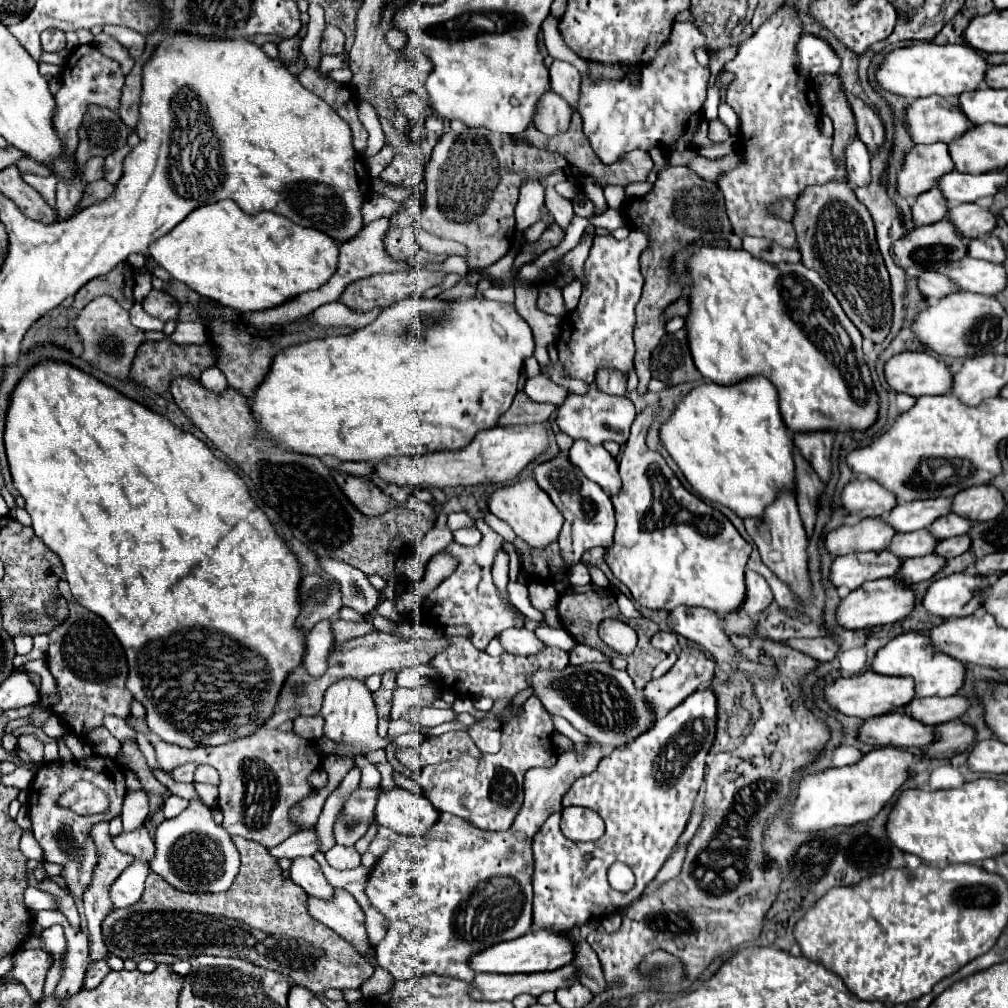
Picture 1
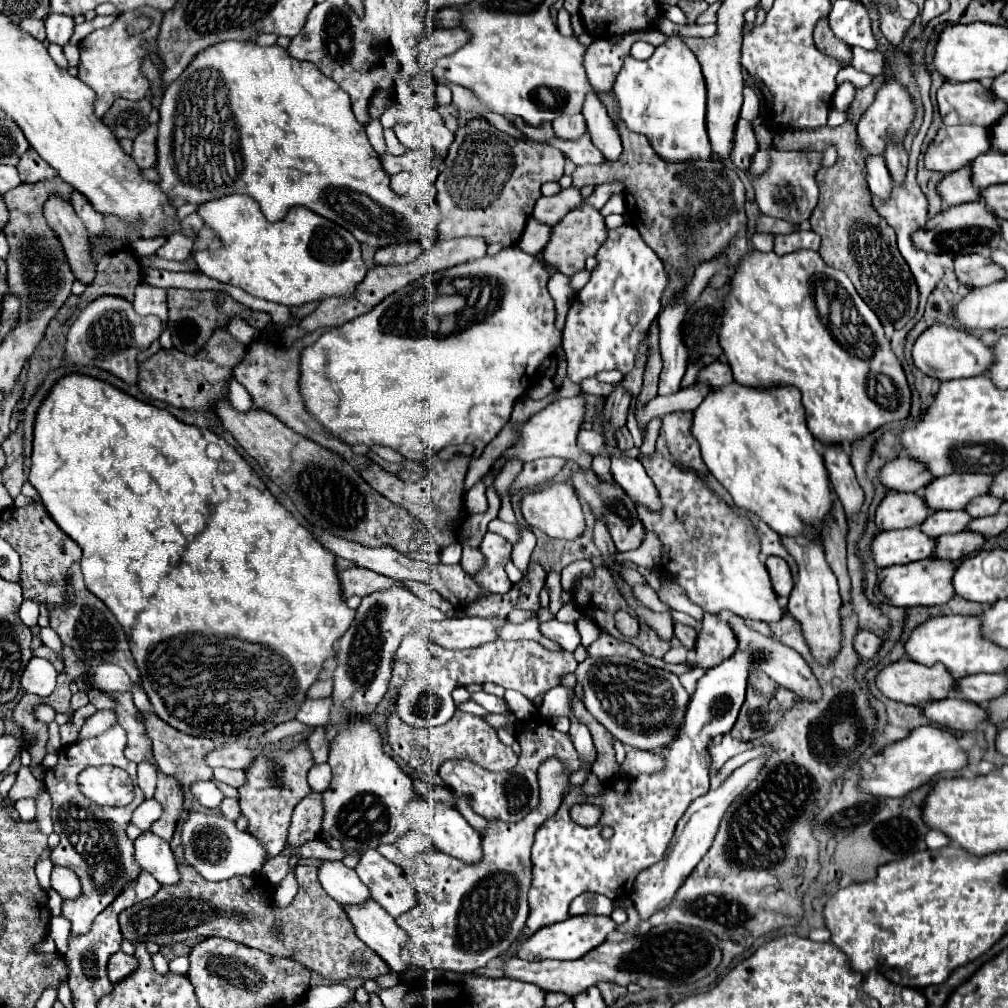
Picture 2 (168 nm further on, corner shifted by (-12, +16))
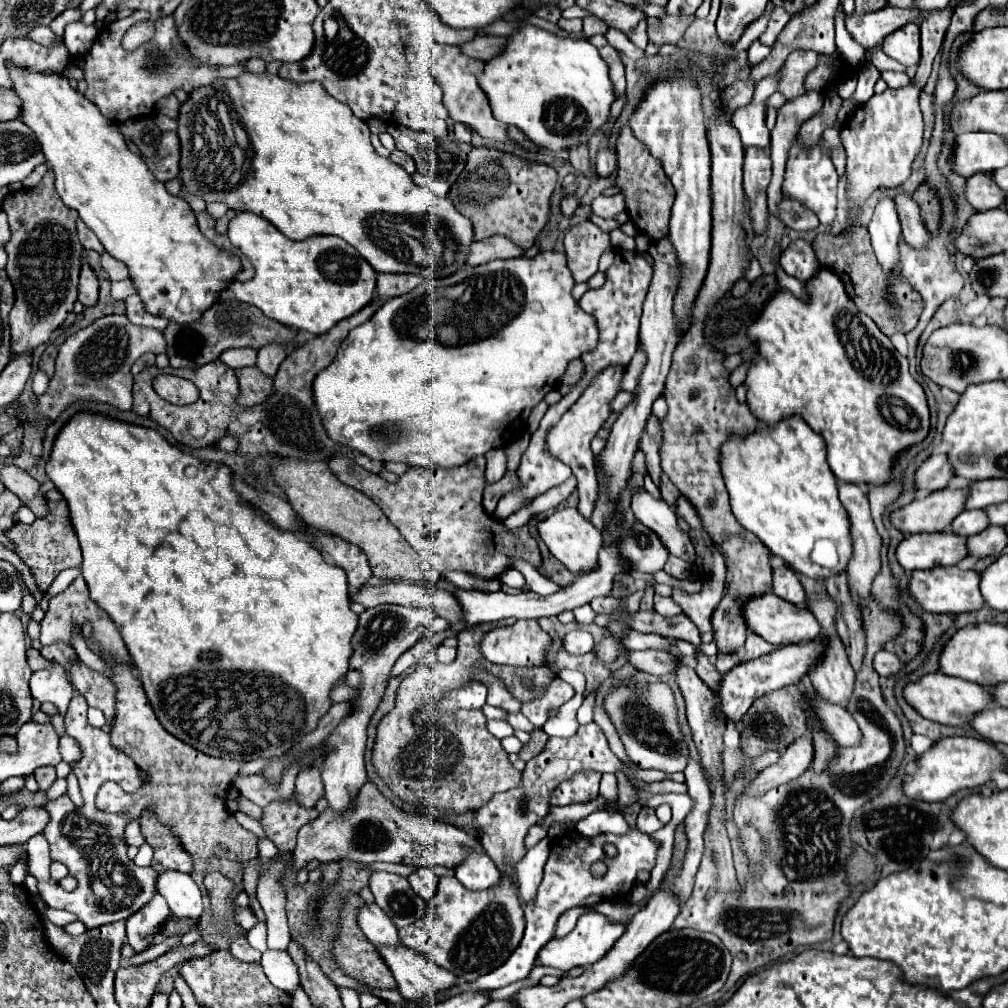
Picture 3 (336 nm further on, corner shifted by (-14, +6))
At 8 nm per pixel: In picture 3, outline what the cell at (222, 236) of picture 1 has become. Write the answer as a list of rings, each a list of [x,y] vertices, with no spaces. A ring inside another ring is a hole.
[[[242,212],[230,220],[228,236],[256,268],[256,276],[250,282],[232,282],[228,294],[260,308],[268,318],[288,328],[318,336],[374,300],[376,272],[360,258],[358,250],[342,238],[316,236],[296,242],[252,212]]]

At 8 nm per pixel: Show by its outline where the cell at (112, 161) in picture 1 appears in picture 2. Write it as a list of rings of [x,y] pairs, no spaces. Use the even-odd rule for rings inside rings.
[[[148,126],[136,136],[130,156],[142,170],[152,168],[156,164],[156,126]]]

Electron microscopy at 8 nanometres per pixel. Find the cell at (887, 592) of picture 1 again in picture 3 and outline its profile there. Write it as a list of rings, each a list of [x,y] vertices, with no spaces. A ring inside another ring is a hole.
[[[936,566],[930,570],[914,570],[910,592],[914,594],[916,602],[926,608],[928,612],[938,614],[962,614],[980,610],[984,606],[984,598],[980,594],[980,572],[976,570],[960,570],[958,566]]]

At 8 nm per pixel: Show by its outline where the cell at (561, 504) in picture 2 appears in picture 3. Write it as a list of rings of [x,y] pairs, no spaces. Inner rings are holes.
[[[576,508],[556,510],[552,516],[538,522],[538,532],[552,556],[560,560],[572,574],[586,574],[596,570],[598,552],[602,550],[602,532],[596,530],[596,526],[592,526],[590,520],[582,518]]]

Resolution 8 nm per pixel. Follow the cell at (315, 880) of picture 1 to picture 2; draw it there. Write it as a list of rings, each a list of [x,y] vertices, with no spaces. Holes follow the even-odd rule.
[[[324,860],[318,866],[318,878],[326,894],[340,904],[362,904],[370,898],[370,892],[360,882],[358,874],[338,860]]]

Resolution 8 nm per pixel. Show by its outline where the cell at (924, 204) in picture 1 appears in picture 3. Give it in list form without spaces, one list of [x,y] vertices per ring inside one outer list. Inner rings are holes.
[[[974,174],[966,182],[966,198],[978,210],[992,210],[1004,204],[1004,192],[992,182],[992,174]]]

